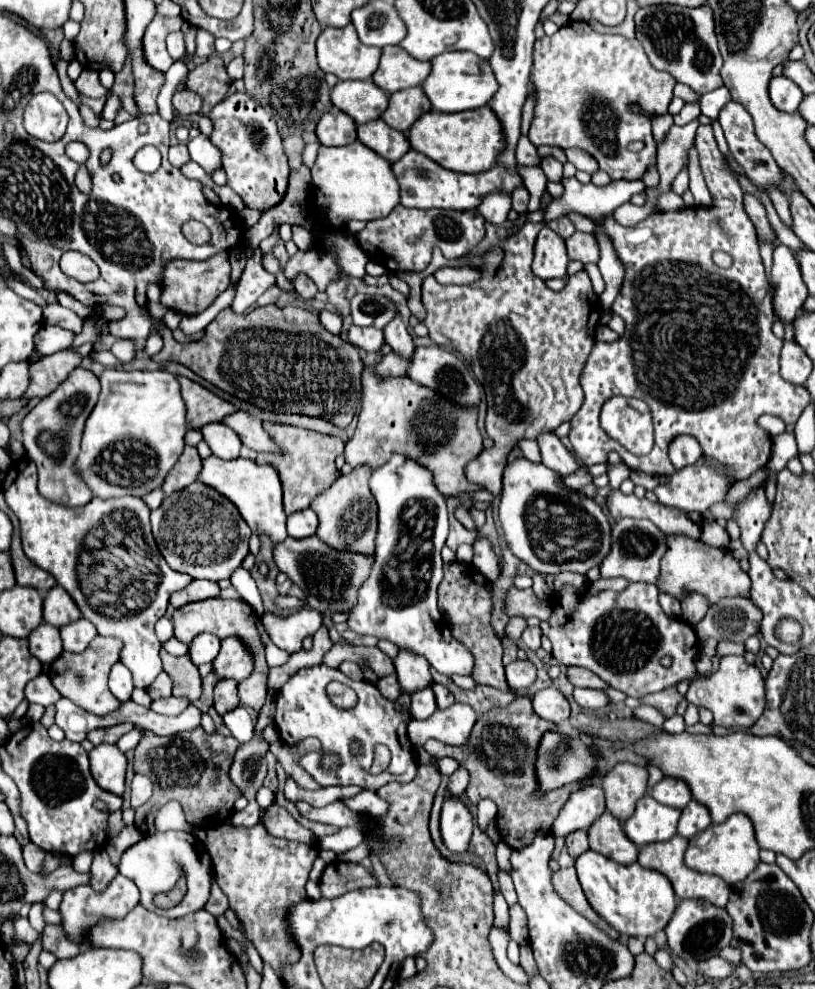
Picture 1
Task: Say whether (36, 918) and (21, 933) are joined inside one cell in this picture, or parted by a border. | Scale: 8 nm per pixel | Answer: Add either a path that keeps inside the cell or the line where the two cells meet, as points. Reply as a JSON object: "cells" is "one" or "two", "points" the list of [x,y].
{"cells":"two","points":[[28,918],[30,925],[32,925],[32,927],[40,934]]}

